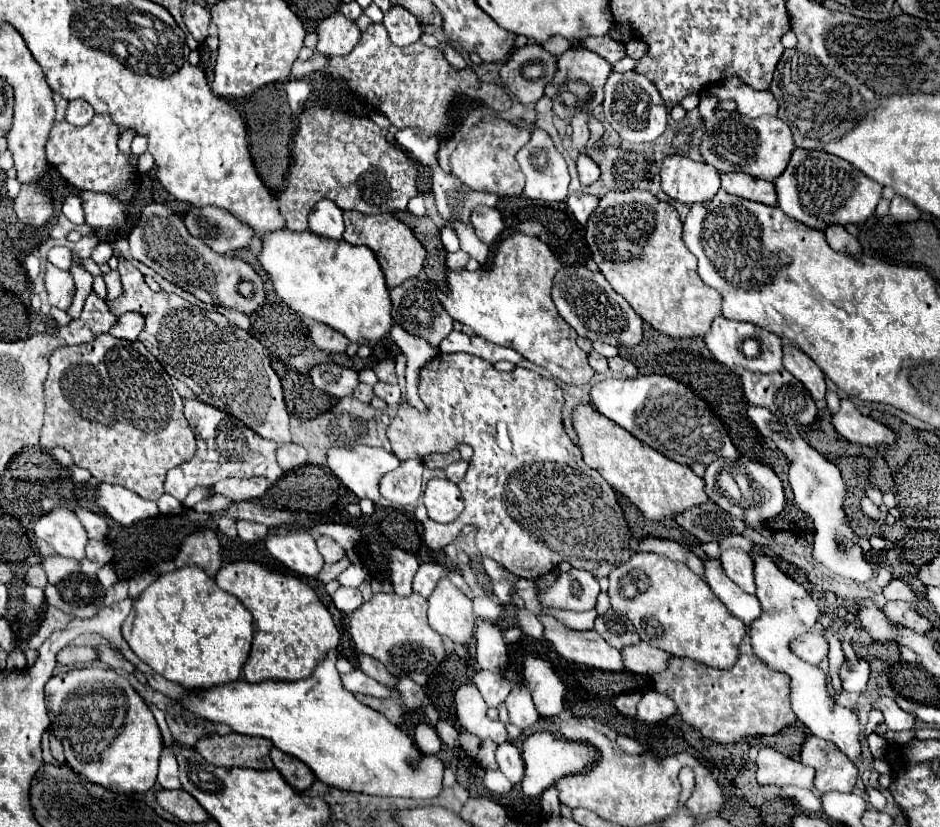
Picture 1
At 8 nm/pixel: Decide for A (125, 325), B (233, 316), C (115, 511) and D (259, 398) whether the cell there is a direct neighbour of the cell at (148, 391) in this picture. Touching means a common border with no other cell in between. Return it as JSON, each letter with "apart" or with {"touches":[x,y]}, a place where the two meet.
{"A":{"touches":[121,338]},"B":"apart","C":{"touches":[129,489]},"D":{"touches":[155,357]}}

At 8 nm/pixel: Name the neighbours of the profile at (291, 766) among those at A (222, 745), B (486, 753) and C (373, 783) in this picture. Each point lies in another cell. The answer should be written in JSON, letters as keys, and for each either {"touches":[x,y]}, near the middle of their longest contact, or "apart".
{"A":{"touches":[271,758]},"B":"apart","C":{"touches":[298,760]}}

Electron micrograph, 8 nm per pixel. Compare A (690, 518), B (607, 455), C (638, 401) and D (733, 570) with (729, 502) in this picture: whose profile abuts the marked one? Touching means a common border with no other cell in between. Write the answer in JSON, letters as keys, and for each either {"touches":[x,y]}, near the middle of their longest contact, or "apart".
{"A":{"touches":[726,511]},"B":{"touches":[704,488]},"C":{"touches":[725,459]},"D":"apart"}

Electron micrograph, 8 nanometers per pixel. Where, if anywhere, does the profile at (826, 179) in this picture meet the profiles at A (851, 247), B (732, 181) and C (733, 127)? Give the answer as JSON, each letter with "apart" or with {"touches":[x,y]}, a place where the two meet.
{"A":{"touches":[833,224]},"B":{"touches":[776,192]},"C":{"touches":[786,165]}}

